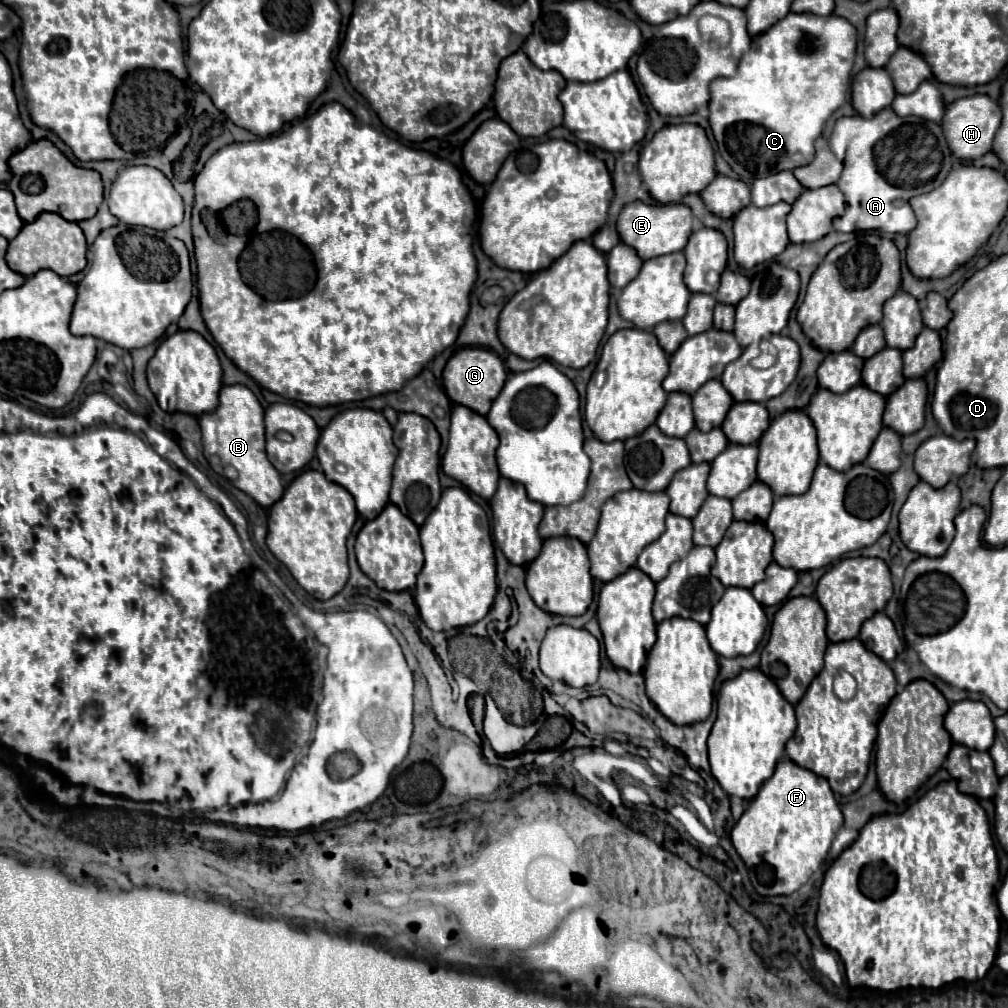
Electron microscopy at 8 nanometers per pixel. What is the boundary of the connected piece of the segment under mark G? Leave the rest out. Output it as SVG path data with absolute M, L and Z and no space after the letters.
M464 348L462 352L456 352L444 368L444 390L448 398L454 404L466 406L474 410L480 416L486 416L494 398L500 394L504 382L506 382L506 368L502 360L494 352L486 352L482 348Z

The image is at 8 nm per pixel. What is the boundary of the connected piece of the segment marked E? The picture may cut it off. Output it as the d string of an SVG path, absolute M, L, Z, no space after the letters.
M632 202L622 208L618 216L618 234L622 242L636 250L636 254L646 258L656 258L662 254L672 254L684 250L690 234L692 234L692 210L684 204L644 204Z

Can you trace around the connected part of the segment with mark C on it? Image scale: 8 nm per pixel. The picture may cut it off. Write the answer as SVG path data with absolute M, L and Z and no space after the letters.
M790 12L786 18L782 18L780 22L776 22L768 32L754 36L752 38L752 48L748 54L742 56L740 64L738 64L738 74L732 78L716 78L710 82L710 126L712 126L712 134L714 140L718 144L718 150L722 154L722 158L730 164L730 168L744 178L746 184L750 184L756 178L764 178L782 170L794 170L798 166L806 166L812 162L814 158L814 140L822 134L826 120L832 116L832 112L836 108L840 108L846 100L846 90L850 86L850 70L854 66L854 58L856 58L856 28L840 18L840 16L816 16L816 14L794 14Z

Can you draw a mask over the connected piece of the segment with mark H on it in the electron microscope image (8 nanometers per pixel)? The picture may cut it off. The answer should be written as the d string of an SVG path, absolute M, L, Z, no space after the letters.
M976 94L948 104L942 120L942 130L946 134L946 142L950 142L950 150L954 156L962 160L976 160L992 150L992 140L1000 126L1000 120L1002 120L1002 112L998 102L994 102L990 96Z

